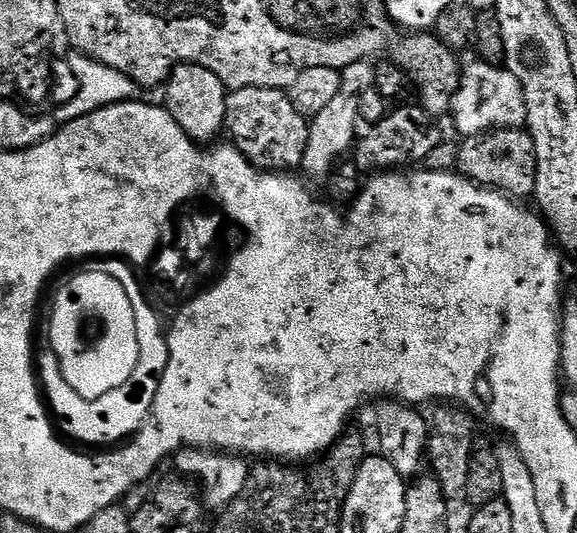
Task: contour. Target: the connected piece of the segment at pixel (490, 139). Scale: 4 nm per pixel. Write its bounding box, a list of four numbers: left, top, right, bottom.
[457,129,538,197]

